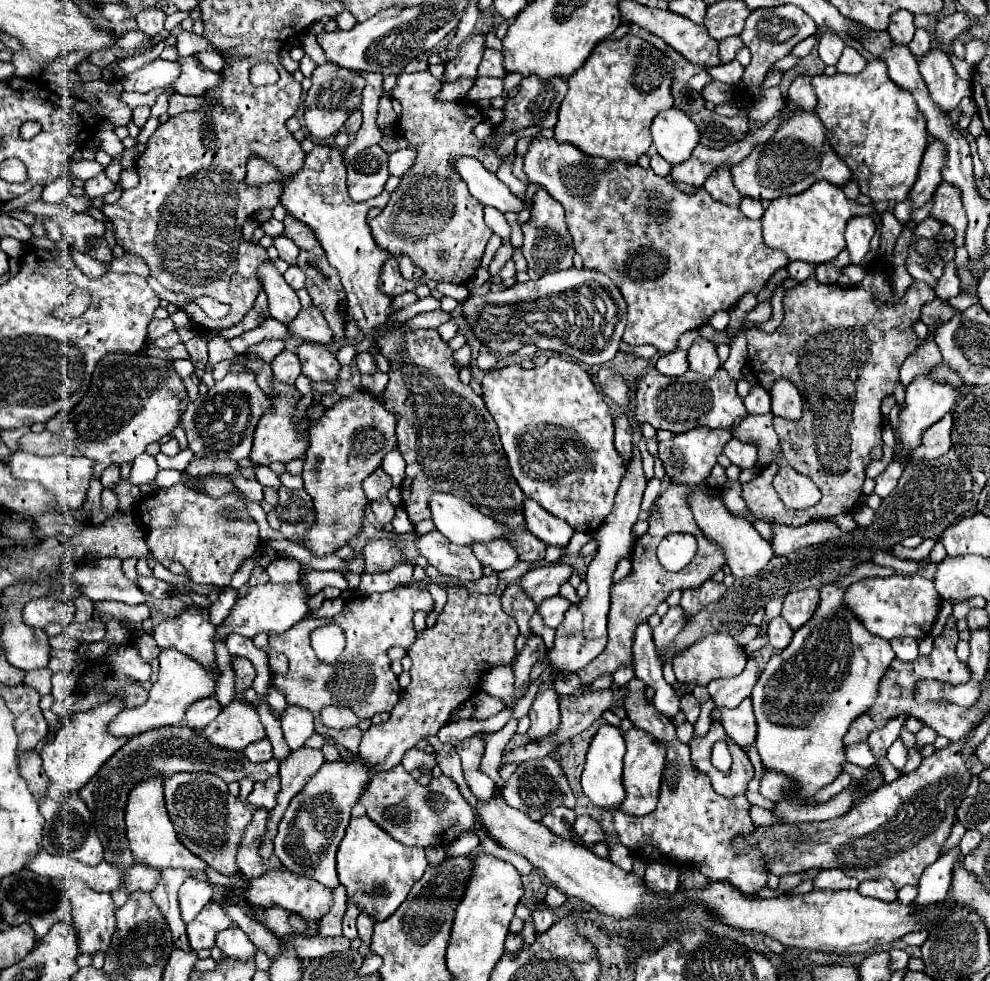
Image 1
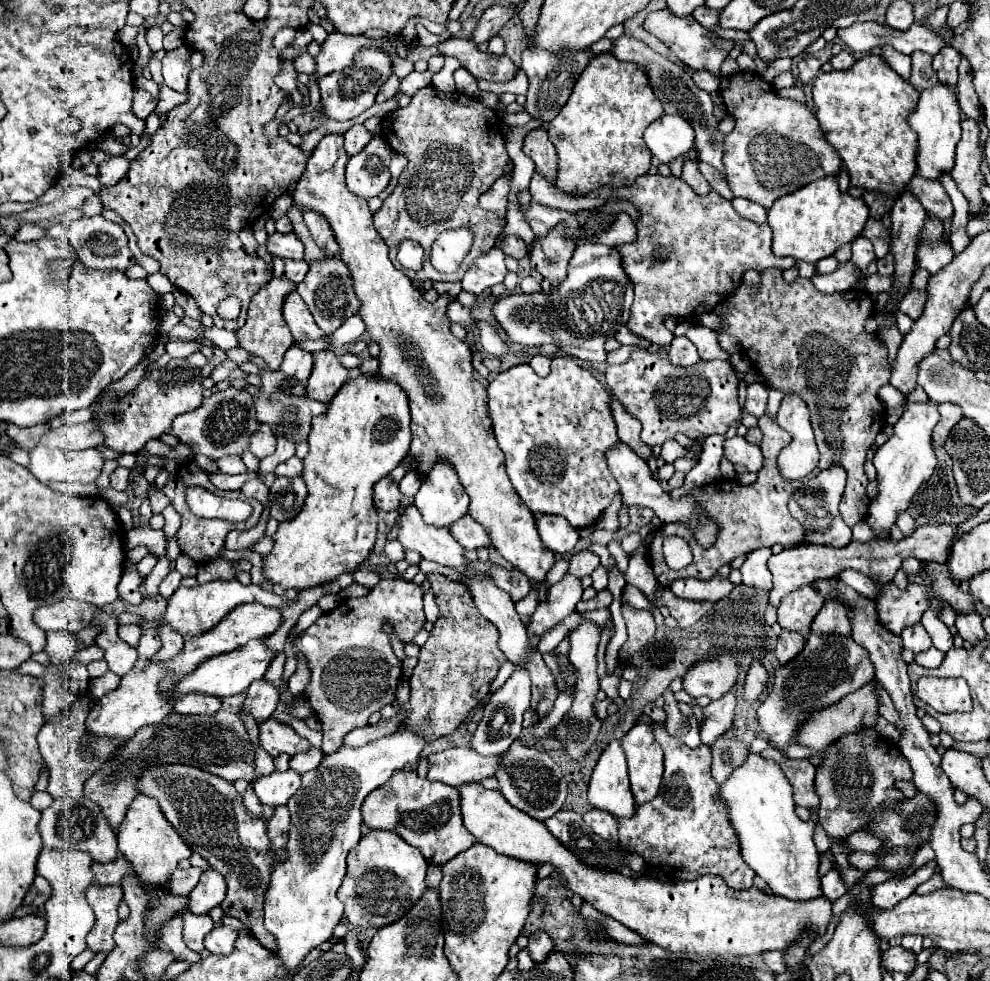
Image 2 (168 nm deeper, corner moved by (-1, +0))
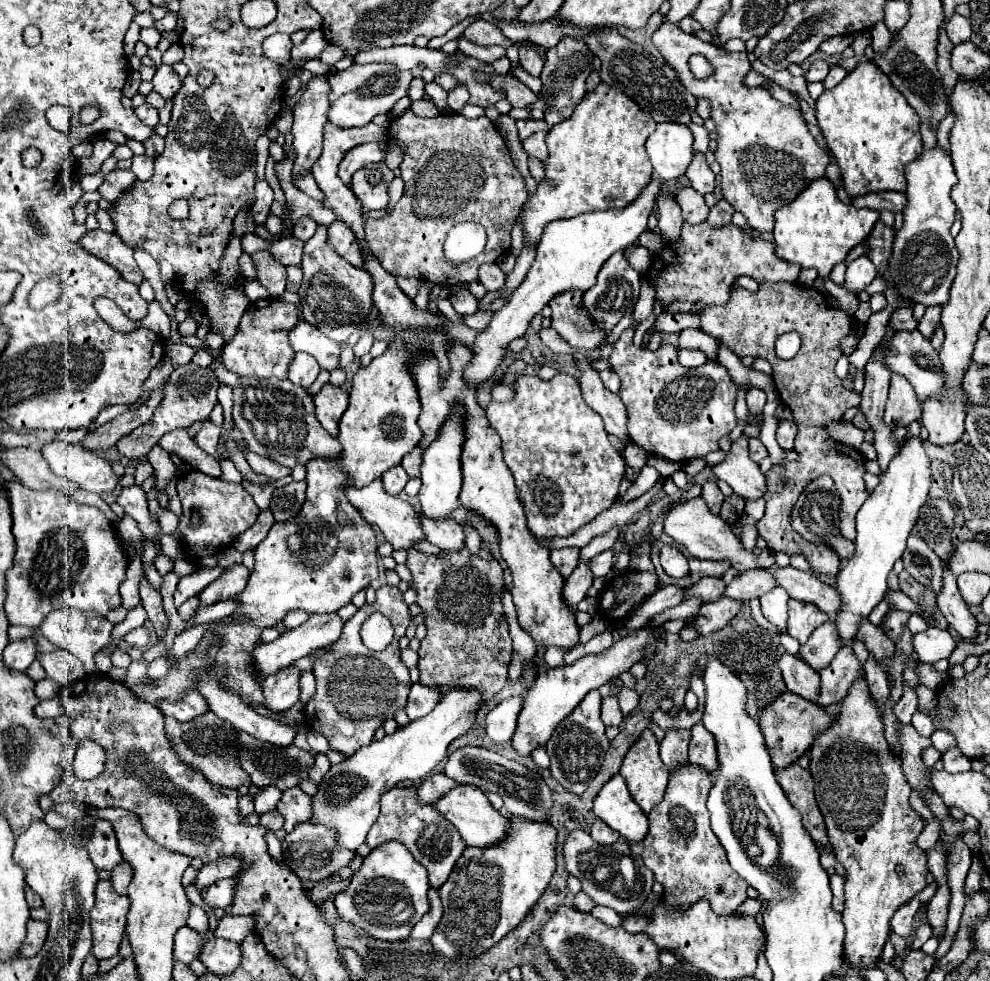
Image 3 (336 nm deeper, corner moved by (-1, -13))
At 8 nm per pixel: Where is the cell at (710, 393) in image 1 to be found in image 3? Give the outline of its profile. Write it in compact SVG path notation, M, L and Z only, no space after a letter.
M632 322L632 326L622 332L618 342L614 344L614 352L610 354L612 370L620 376L620 382L622 382L618 396L628 410L630 440L634 444L638 444L640 448L644 448L648 454L662 456L662 458L668 458L674 462L688 462L692 458L702 458L708 452L718 450L718 440L722 436L728 436L738 424L738 420L734 416L736 386L730 380L726 368L720 366L718 362L706 362L704 366L698 366L696 370L688 370L688 368L680 366L678 356L674 354L674 350L678 350L678 348L672 344L666 344L666 342L660 342L658 350L654 350L654 352L636 348L632 344L636 326L638 326L638 322Z

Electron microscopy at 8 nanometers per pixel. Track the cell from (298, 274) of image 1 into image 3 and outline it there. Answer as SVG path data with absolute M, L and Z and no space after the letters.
M288 266L288 284L286 284L286 290L290 292L296 292L300 288L300 282L302 282L302 274L300 274L300 268L296 266Z

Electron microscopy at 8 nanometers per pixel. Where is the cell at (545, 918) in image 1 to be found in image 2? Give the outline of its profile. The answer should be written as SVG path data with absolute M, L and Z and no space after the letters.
M538 931L538 933L532 933L530 935L530 943L528 943L528 951L532 955L532 959L538 963L542 959L546 959L546 955L550 953L552 947L552 939L548 939L548 933L544 931Z

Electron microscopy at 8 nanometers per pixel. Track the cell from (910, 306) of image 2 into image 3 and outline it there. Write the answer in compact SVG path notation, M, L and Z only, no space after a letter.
M896 308L888 320L888 328L892 330L916 330L918 322L912 316L912 308Z

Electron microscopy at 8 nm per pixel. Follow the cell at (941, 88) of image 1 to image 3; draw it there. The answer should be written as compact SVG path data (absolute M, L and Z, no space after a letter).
M940 148L924 150L922 156L906 166L906 208L902 228L894 234L892 256L884 272L888 288L898 292L910 302L924 306L944 306L948 302L948 290L956 276L958 250L950 228L956 220L956 206L950 198L952 186L958 182L952 160Z

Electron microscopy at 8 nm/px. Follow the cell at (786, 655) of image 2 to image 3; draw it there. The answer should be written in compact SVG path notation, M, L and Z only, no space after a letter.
M784 654L780 660L780 670L786 682L786 688L806 700L816 702L820 690L820 676L804 660L792 654Z

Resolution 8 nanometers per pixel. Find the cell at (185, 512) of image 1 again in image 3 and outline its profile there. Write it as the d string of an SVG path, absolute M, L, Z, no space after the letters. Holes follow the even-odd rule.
M198 470L184 472L178 478L176 488L178 488L178 498L182 502L182 508L184 508L178 530L182 532L186 546L190 548L190 552L196 558L216 554L220 548L230 546L244 530L248 530L256 522L256 518L260 514L260 508L254 504L252 496L240 484L218 480L218 478L206 476ZM194 508L200 514L200 526L198 528L194 528L190 522Z

